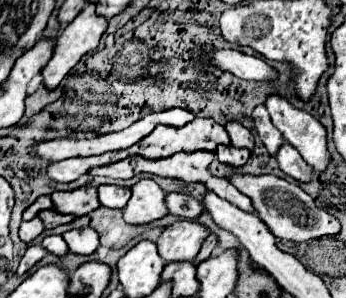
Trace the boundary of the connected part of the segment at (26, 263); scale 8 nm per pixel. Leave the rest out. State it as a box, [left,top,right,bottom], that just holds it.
[17,245,47,275]

